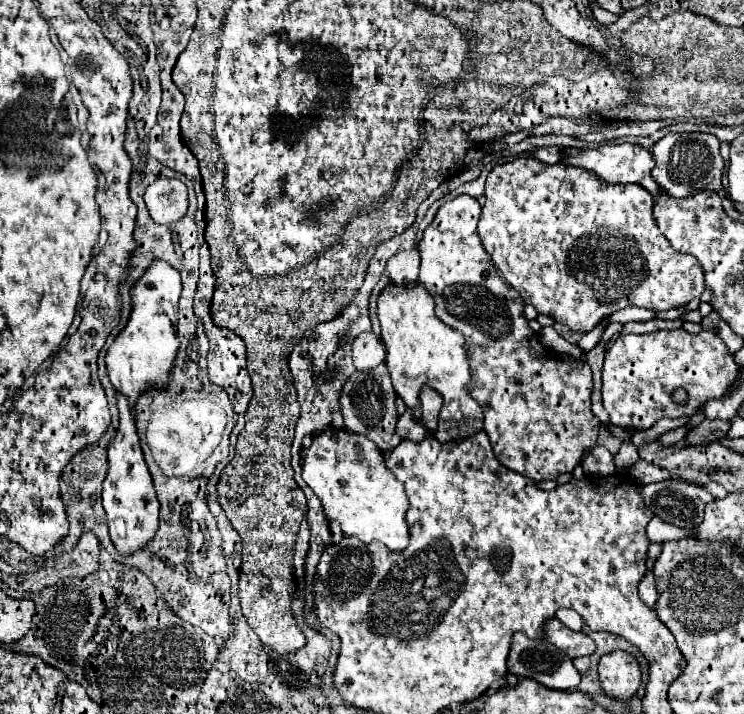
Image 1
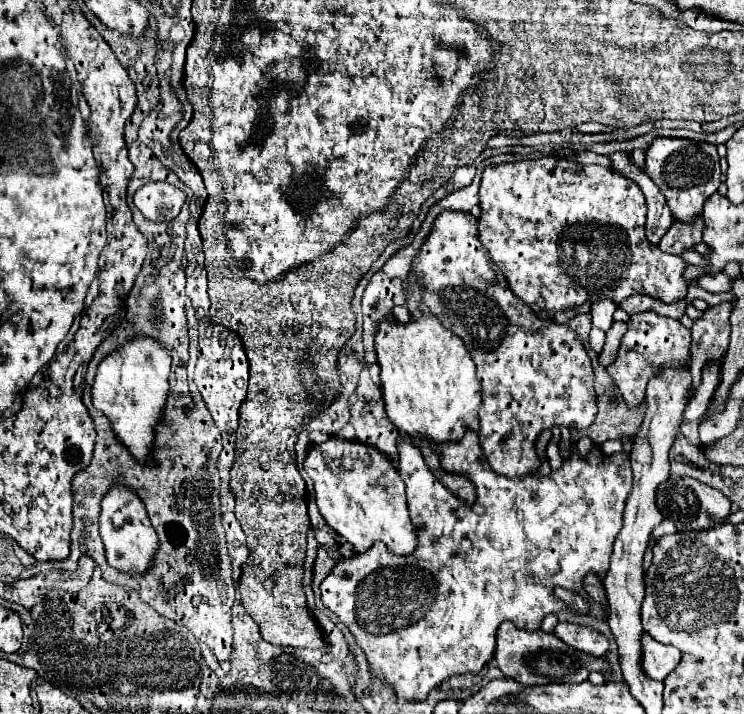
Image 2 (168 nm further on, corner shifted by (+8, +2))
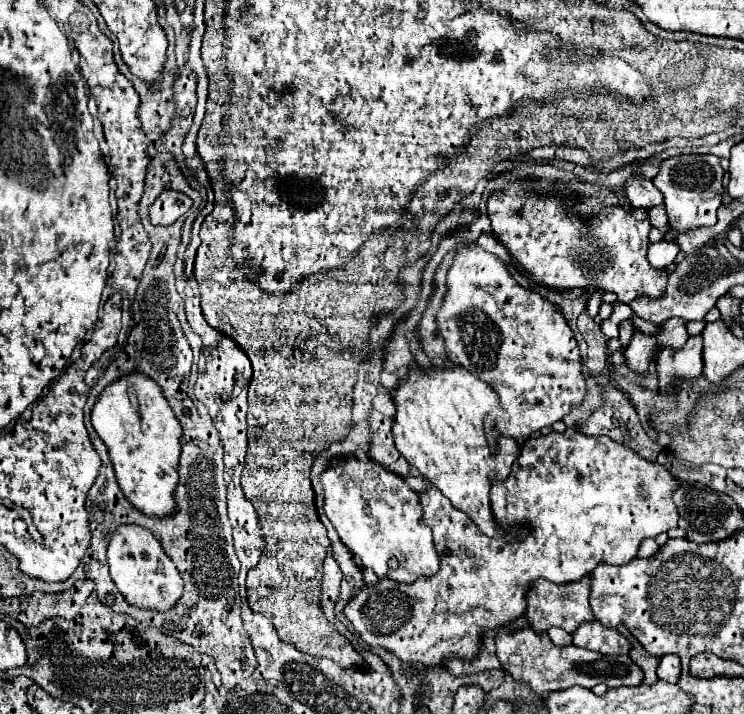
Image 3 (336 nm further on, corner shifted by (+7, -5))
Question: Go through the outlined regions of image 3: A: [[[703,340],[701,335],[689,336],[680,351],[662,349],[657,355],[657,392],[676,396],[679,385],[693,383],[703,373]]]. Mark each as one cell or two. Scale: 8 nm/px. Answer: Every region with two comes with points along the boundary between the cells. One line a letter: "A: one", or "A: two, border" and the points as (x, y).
A: one

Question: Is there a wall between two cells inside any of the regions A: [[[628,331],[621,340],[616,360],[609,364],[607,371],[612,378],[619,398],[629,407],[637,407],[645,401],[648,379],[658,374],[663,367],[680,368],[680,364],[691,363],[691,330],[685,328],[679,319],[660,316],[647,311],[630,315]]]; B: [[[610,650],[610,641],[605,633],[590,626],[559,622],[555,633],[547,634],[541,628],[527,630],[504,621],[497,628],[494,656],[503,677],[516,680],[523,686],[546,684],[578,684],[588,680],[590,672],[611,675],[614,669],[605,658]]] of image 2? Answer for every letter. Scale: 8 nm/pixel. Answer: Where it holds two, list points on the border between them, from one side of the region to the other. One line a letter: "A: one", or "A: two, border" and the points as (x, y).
A: one
B: two, border (555, 633), (556, 636), (569, 646), (576, 647), (588, 654), (604, 655)

